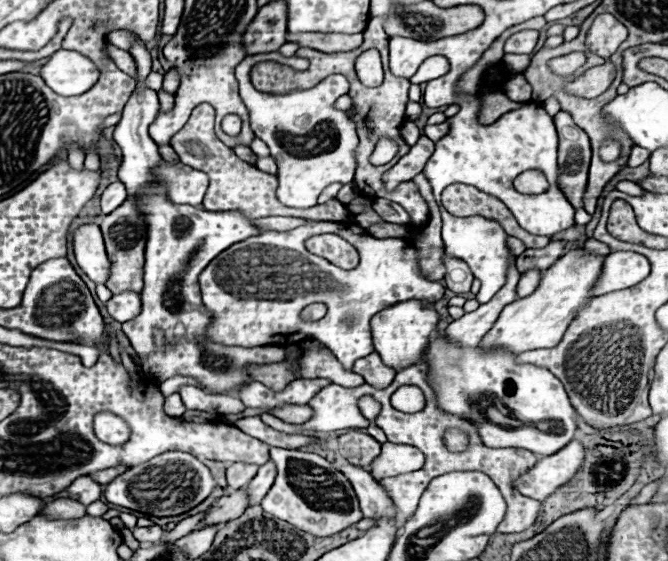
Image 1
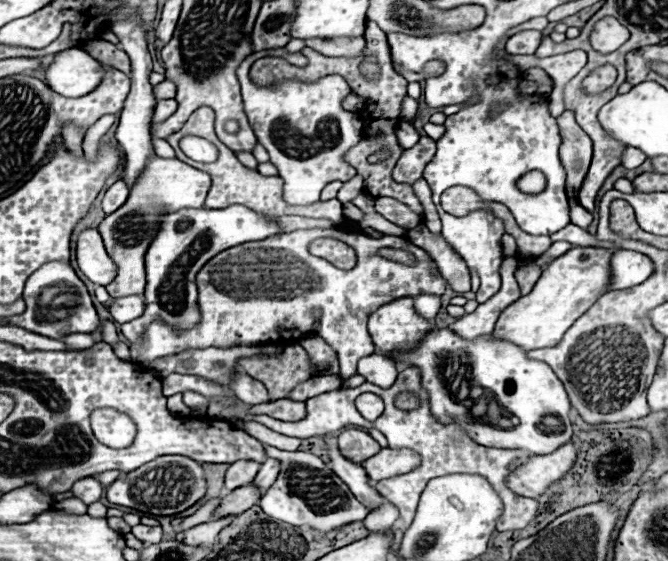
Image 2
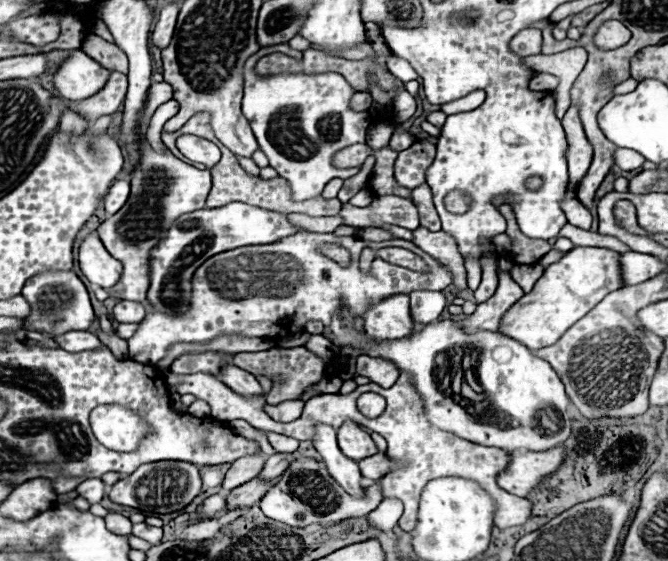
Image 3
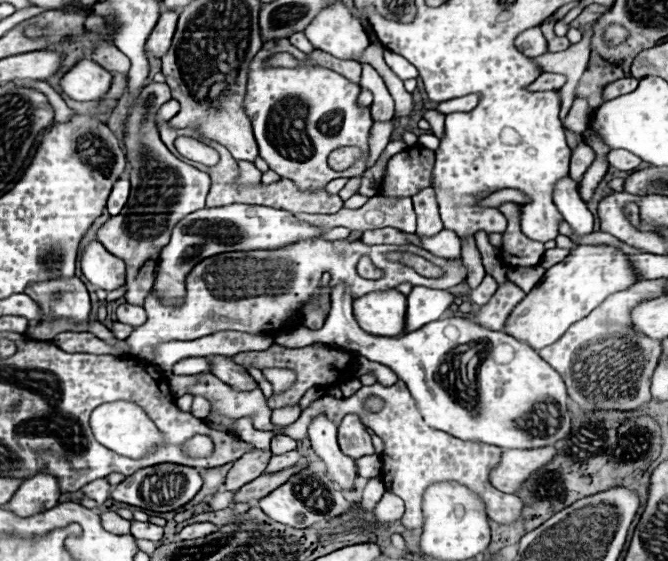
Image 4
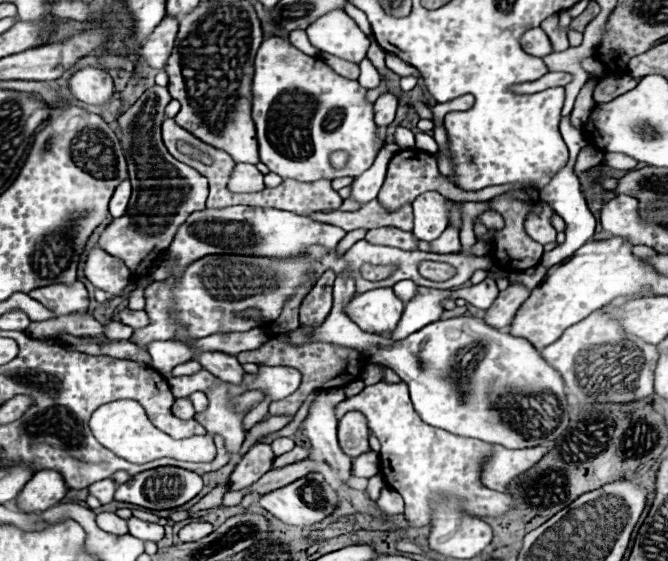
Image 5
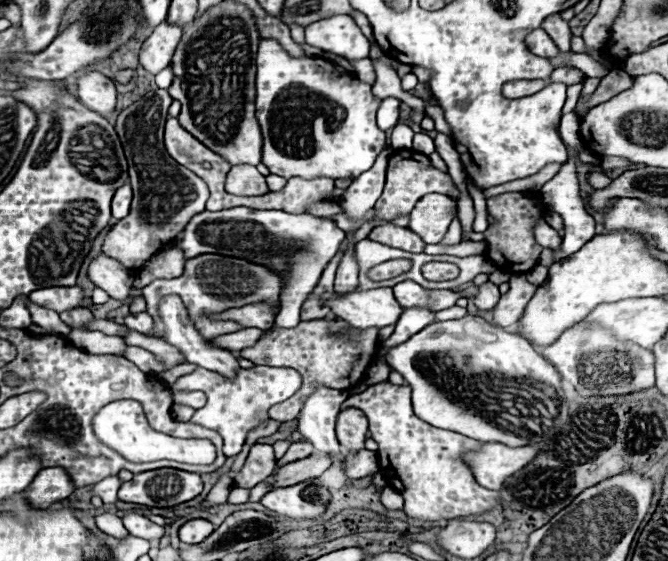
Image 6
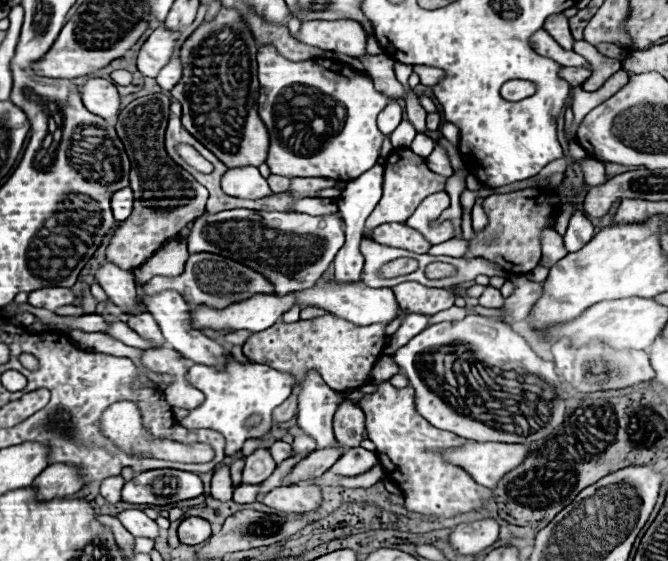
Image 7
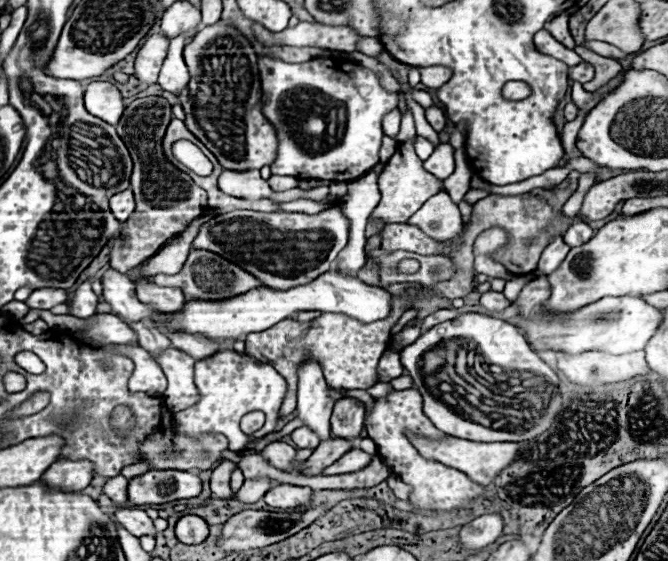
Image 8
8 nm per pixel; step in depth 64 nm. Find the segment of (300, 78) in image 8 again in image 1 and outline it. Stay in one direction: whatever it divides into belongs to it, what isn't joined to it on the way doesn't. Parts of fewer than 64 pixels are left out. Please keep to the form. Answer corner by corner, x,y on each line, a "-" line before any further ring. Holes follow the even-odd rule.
264,52
246,56
236,66
236,78
240,82
240,96
248,108
254,134
264,140
278,164
278,200
290,208
316,206
320,192
334,184
348,184
354,180
356,160
354,150
358,146
356,122
346,112
336,110
334,102
348,94
348,80
342,74
332,74
320,84
308,90
292,90
288,94
260,92
250,82
250,70
262,58
284,58
280,52

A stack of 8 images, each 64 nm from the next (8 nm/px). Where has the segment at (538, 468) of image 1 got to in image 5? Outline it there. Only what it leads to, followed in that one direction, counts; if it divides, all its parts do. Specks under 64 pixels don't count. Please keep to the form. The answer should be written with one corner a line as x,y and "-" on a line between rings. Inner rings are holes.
492,446
492,454
484,460
480,480
484,486
506,492
506,486
510,484
512,478
518,474
526,472
532,468
542,456
548,452
544,446
532,446
532,448
520,448
520,450
510,450
504,446

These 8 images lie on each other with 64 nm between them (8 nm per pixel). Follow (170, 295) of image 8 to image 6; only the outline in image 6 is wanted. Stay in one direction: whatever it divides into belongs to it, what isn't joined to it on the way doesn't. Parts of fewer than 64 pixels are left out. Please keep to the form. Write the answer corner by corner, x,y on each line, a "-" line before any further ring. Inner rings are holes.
164,296
158,304
158,316
160,316
160,320
164,322
164,328
166,328
166,342
176,346
186,356
186,362
208,368
212,372
218,372
218,374
226,376
226,378
234,378
236,368
238,368
238,360
232,356
232,352
226,352
224,348
214,348
208,340
198,336
198,330
188,320
188,312
186,312
186,306
182,304
180,296

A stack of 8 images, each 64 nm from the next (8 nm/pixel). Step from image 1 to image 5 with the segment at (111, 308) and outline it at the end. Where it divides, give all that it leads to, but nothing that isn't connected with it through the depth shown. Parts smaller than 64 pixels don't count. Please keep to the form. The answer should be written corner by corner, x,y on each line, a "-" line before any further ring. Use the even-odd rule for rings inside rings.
126,308
126,310
120,312
120,318
122,318
122,324
132,326
134,330
138,330
138,328
146,328
146,324
150,322
144,310
128,310
128,308

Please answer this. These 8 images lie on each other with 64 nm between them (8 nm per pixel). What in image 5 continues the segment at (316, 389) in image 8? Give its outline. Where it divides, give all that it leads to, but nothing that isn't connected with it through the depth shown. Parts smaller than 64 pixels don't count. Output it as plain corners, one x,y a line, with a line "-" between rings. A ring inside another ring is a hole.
344,388
334,390
322,390
316,394
316,398
310,402
308,416
304,420
304,436
308,436
312,450
320,454
332,468
336,468
344,482
350,480
352,470
352,458
346,456
336,440
336,404
346,400

